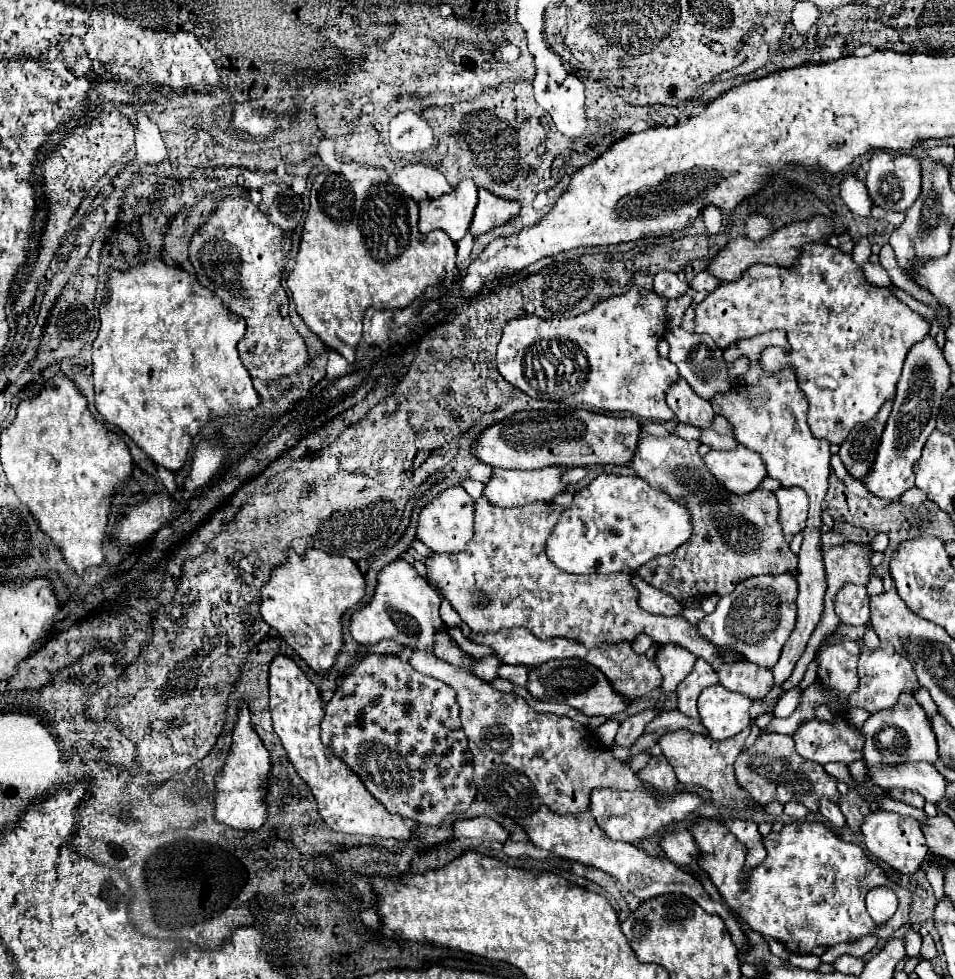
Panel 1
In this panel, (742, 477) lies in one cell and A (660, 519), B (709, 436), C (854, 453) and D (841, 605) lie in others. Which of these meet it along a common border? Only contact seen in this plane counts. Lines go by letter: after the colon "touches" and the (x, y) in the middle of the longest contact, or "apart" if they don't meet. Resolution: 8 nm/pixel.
A: apart
B: touches (726, 449)
C: apart
D: apart

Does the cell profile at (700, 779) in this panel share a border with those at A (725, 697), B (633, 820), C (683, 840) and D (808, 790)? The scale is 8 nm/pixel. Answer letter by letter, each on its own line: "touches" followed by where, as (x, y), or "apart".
A: touches (732, 736)
B: touches (672, 767)
C: apart
D: touches (741, 785)

